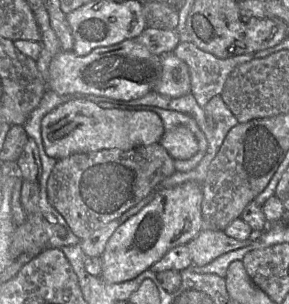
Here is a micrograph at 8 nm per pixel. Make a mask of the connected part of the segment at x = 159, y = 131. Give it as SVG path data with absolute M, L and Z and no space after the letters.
M83 97L73 98L46 114L41 121L45 152L57 160L100 150L131 150L161 141L165 133L160 116L151 111L106 109Z

